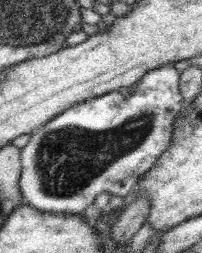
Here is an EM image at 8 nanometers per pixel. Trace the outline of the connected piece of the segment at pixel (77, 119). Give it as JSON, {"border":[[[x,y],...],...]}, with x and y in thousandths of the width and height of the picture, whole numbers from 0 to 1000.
{"border":[[[807,253],[718,285],[653,348],[589,348],[376,407],[163,518],[139,565],[94,589],[104,680],[89,747],[114,806],[198,838],[406,846],[416,822],[446,814],[465,779],[505,759],[624,775],[683,700],[723,684],[787,613],[842,581],[851,490],[901,435],[886,300],[891,281],[851,253]]]}

